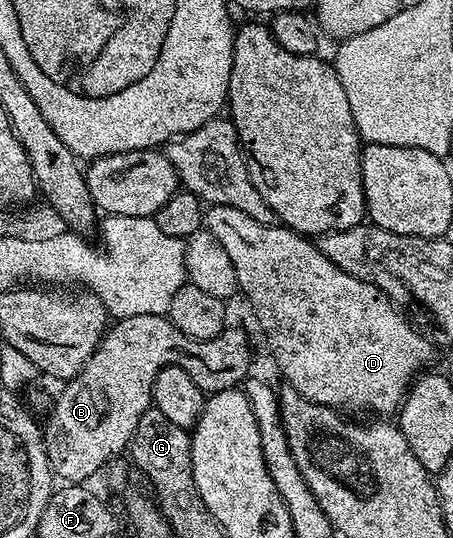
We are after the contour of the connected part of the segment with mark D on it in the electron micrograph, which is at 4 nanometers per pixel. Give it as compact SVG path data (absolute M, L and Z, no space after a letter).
M211 205L204 213L204 228L210 234L214 234L218 242L222 242L222 250L226 250L230 262L234 262L234 274L239 291L248 295L248 300L252 303L252 312L256 315L261 330L264 331L264 340L268 343L268 348L272 351L272 356L276 359L281 374L288 379L285 380L287 387L298 390L298 394L302 394L302 398L306 398L311 404L326 404L337 410L353 408L356 412L376 412L372 414L388 414L384 412L395 413L397 411L398 406L404 403L412 381L429 367L427 364L432 360L434 345L419 327L413 324L412 328L411 322L398 309L392 308L393 301L388 295L375 288L370 282L362 278L354 278L354 274L346 274L346 270L330 262L330 258L326 258L326 254L322 254L322 250L318 250L309 237L302 236L299 232L294 232L291 228L283 227L279 223L254 222L254 218L242 214L242 210L234 210L234 206Z

